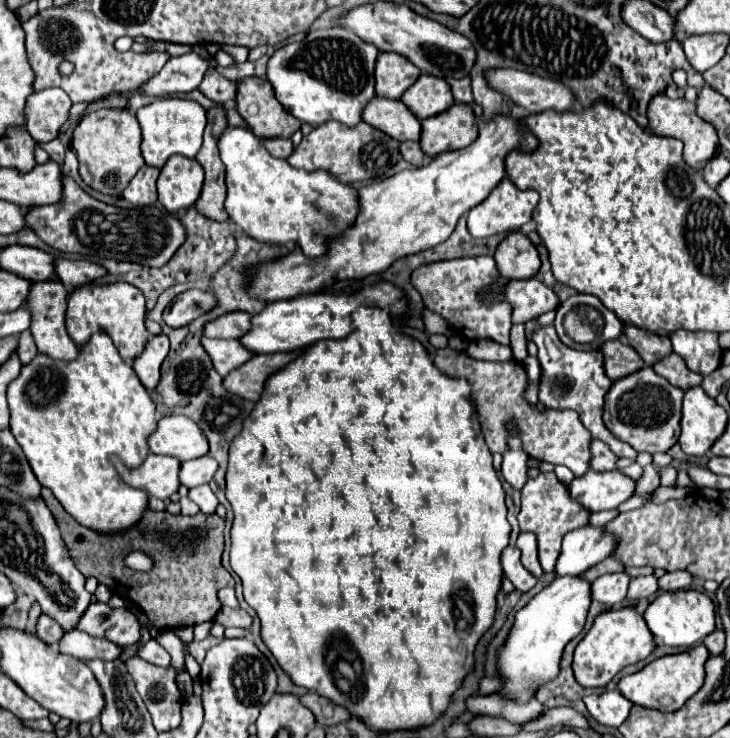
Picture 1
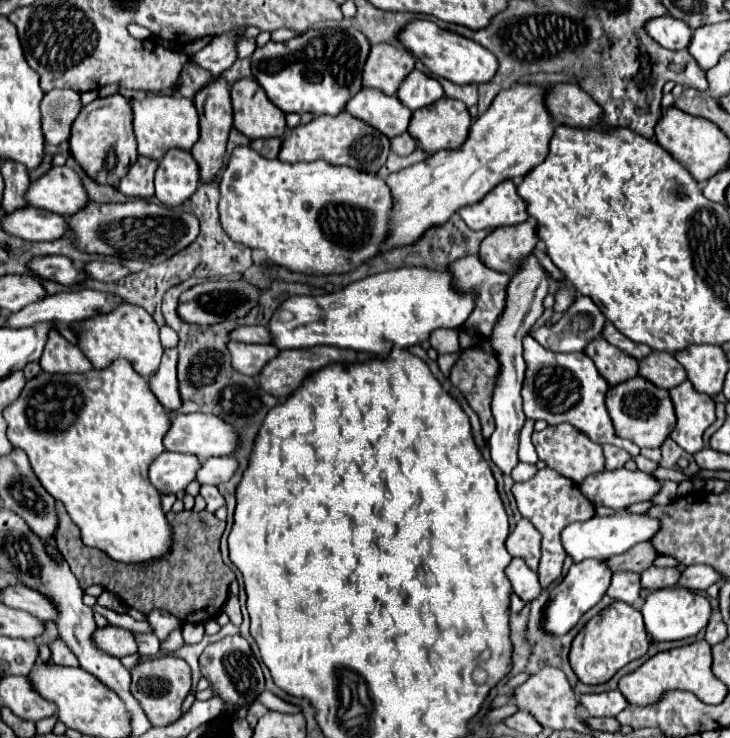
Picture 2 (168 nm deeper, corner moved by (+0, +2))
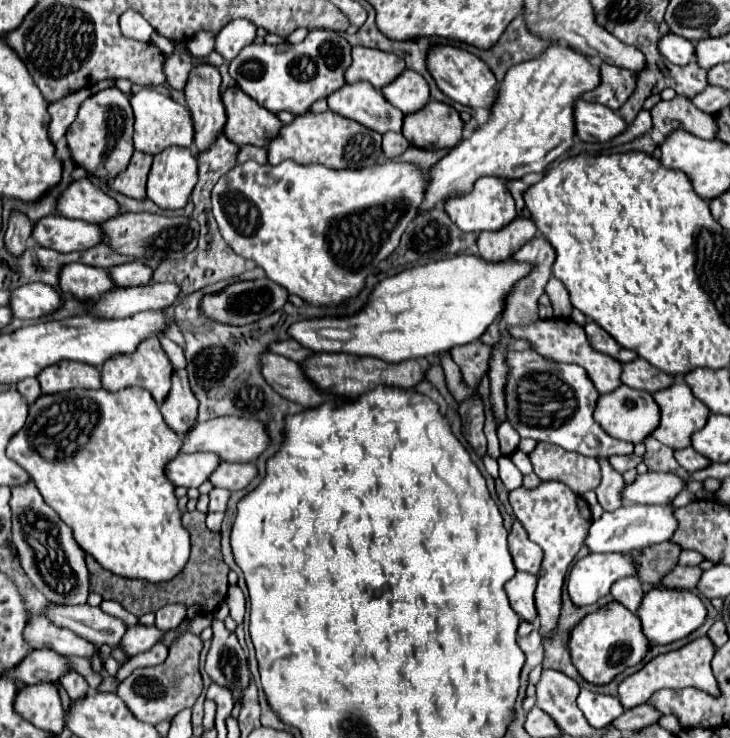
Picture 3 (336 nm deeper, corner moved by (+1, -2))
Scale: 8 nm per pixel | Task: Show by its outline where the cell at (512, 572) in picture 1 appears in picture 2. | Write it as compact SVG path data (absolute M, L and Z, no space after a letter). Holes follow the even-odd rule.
M512 558L512 562L508 564L508 568L506 568L504 572L506 572L508 580L512 582L512 590L514 590L524 602L534 600L534 598L540 594L542 586L540 586L540 582L538 582L538 574L532 572L522 558Z

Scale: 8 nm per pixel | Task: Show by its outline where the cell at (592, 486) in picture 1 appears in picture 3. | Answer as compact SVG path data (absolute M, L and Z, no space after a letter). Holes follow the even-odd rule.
M645 472L623 490L623 500L637 504L667 504L685 488L685 480L671 472Z

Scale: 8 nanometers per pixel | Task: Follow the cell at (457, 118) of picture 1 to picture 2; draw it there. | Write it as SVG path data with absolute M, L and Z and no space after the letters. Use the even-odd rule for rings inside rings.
M440 98L436 104L412 114L408 132L420 150L434 154L444 148L460 148L468 138L470 126L470 112L460 100Z

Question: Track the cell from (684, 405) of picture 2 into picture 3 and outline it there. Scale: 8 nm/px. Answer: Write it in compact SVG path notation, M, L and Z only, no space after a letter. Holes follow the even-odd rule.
M679 380L669 388L655 392L653 398L661 410L661 422L651 436L673 450L691 446L693 432L703 428L709 418L703 402L699 402L687 384Z

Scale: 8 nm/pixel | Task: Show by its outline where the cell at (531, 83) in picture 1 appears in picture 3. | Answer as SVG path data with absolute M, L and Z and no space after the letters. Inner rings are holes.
M579 98L575 102L575 128L577 128L577 136L583 142L601 144L625 132L627 122L619 116L619 112L601 106L597 102L585 102Z

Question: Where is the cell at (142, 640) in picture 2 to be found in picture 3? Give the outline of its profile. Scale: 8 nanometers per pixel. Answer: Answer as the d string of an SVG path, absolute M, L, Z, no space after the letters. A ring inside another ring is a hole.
M157 644L155 648L151 648L151 650L147 650L147 652L141 652L141 654L135 654L127 664L123 664L121 668L119 668L119 672L115 674L115 678L117 678L117 682L121 682L121 680L125 680L135 668L143 668L143 666L157 666L157 664L161 664L165 658L167 658L167 654L169 654L169 648L165 646L165 644Z

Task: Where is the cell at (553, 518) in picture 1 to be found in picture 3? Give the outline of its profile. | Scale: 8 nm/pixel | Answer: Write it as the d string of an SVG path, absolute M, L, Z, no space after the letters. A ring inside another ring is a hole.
M541 482L541 486L533 490L521 486L515 492L509 492L509 502L529 540L539 544L543 550L541 570L537 574L539 584L535 590L535 608L539 614L539 634L543 636L543 640L551 640L561 614L561 590L565 574L577 552L585 546L585 538L591 526L591 512L585 500L581 500L575 492L571 492L571 488L559 482Z

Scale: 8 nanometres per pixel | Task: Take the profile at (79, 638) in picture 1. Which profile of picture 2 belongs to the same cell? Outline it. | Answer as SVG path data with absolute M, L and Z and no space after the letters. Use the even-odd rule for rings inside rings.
M118 626L96 628L96 632L92 634L92 640L102 652L106 652L110 656L116 656L116 658L130 656L138 650L134 634L130 630L118 628Z

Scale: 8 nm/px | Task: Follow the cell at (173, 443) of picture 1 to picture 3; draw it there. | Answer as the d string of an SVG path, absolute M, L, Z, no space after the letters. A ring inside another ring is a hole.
M221 416L207 422L197 422L195 428L187 434L181 452L215 452L225 462L255 462L267 450L269 442L271 438L263 422L239 416Z

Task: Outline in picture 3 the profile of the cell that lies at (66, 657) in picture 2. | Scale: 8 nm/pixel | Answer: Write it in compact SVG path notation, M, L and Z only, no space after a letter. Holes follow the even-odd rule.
M75 670L67 672L67 676L63 676L61 686L67 690L67 694L69 694L69 698L73 702L75 700L81 700L81 698L85 698L89 694L89 686L87 686L85 678L79 672L75 672Z

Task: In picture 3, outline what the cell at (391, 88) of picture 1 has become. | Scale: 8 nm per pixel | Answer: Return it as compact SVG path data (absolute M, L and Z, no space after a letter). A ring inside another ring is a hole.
M353 46L351 58L353 58L353 62L345 70L345 80L347 82L367 80L377 90L383 88L385 84L393 82L405 70L405 64L399 56L395 56L391 52L381 52L375 48Z

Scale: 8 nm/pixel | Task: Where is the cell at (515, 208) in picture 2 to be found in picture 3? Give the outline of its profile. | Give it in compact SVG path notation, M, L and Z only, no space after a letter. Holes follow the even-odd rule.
M483 176L475 182L471 192L465 194L457 194L445 200L445 212L449 214L451 222L457 224L457 228L461 228L463 232L483 232L483 230L501 230L503 226L507 226L515 216L515 202L513 196L509 194L507 186L503 180L495 178L495 176Z

